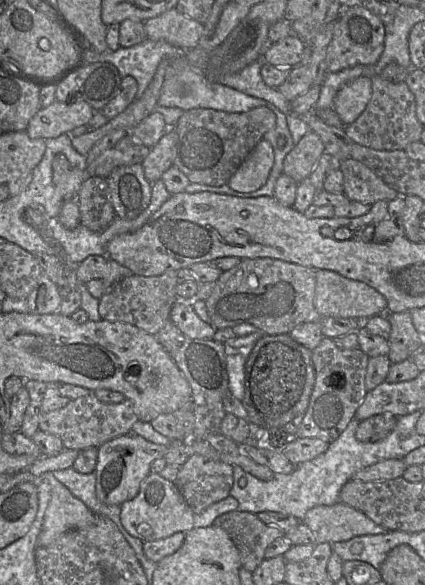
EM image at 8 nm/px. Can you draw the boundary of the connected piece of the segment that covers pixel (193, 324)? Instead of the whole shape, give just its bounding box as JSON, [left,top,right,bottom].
[169,298,216,339]

